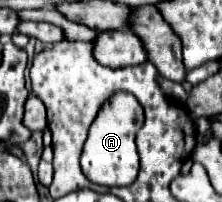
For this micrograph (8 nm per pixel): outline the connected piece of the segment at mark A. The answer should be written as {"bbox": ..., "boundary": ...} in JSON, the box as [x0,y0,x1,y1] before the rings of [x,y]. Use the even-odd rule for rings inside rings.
{"bbox":[82,92,144,186],"boundary":[[[118,92],[110,98],[98,112],[94,124],[90,126],[88,140],[82,150],[82,172],[90,182],[102,186],[128,186],[138,176],[138,152],[136,152],[136,132],[144,124],[144,110],[138,100],[126,92]]]}

